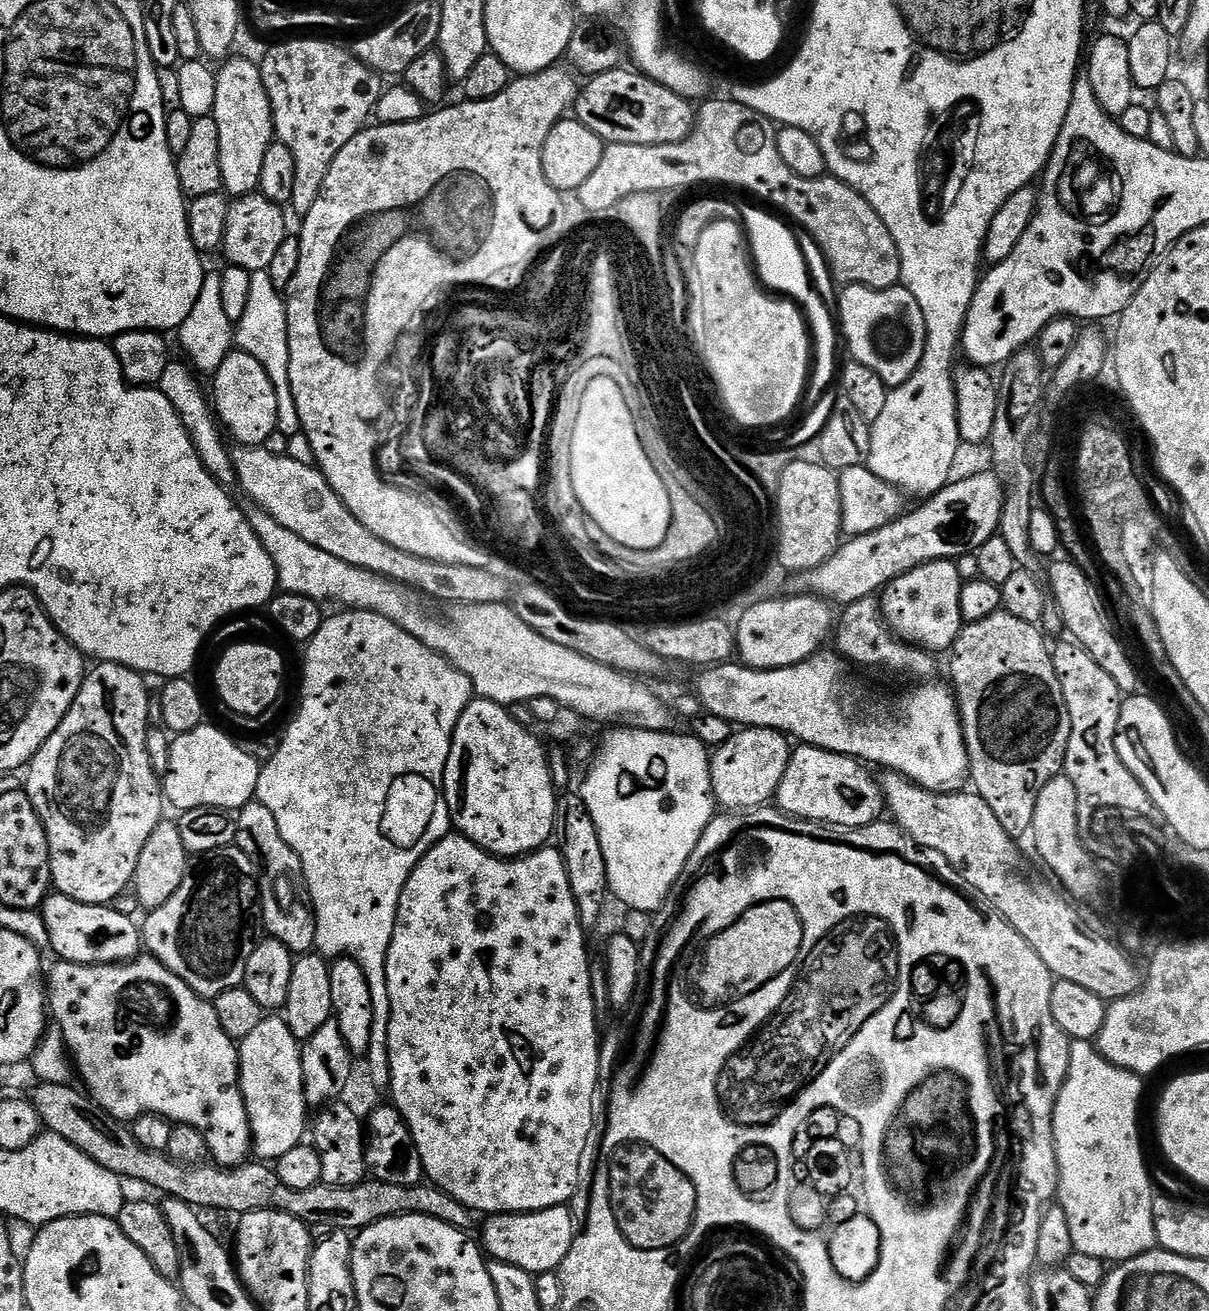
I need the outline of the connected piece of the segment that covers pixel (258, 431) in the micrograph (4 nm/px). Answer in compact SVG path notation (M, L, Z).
M233 350L229 352L228 357L222 362L220 366L218 366L218 370L212 373L210 377L210 383L212 383L212 398L210 394L210 404L214 409L214 416L217 421L222 425L224 423L224 428L229 432L230 435L233 436L234 439L237 440L237 445L240 448L259 448L261 446L267 445L269 442L268 439L273 435L274 437L277 435L277 424L278 424L278 398L276 397L276 391L274 390L274 384L270 382L270 376L266 374L266 370L262 366L260 362L250 354L246 354L245 352L239 350Z

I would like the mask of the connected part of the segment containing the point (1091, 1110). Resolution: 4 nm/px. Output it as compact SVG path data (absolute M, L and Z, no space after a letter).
M1074 1040L1068 1045L1070 1060L1068 1077L1056 1095L1052 1111L1052 1145L1056 1155L1056 1181L1054 1187L1060 1195L1058 1206L1066 1216L1073 1249L1082 1255L1103 1262L1123 1262L1141 1256L1157 1247L1152 1218L1152 1180L1144 1165L1144 1152L1140 1149L1140 1128L1136 1125L1136 1111L1140 1108L1140 1095L1145 1081L1135 1072L1118 1068L1096 1051L1091 1040Z

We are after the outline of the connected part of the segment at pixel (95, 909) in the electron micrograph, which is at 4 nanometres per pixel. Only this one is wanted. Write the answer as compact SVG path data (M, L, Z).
M59 894L44 897L42 915L49 931L51 951L75 964L127 964L142 952L142 932L124 912L107 904L83 904Z

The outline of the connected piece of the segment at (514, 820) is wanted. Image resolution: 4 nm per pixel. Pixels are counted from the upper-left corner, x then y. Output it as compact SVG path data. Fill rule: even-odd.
M473 698L466 710L462 710L462 718L458 718L458 726L452 735L450 758L444 767L444 801L452 828L492 856L528 856L552 840L558 792L551 782L549 757L544 754L540 743L537 737L514 722L505 705L495 704L492 700Z

